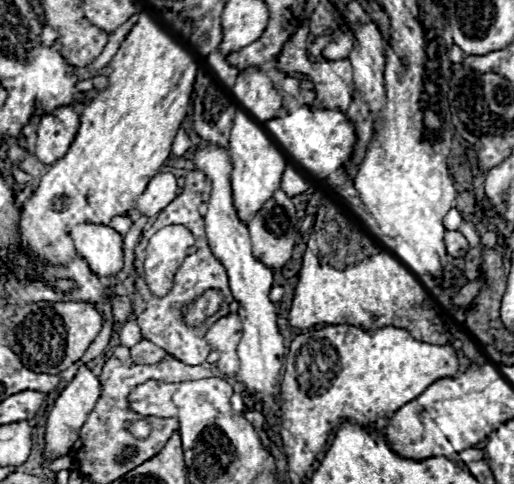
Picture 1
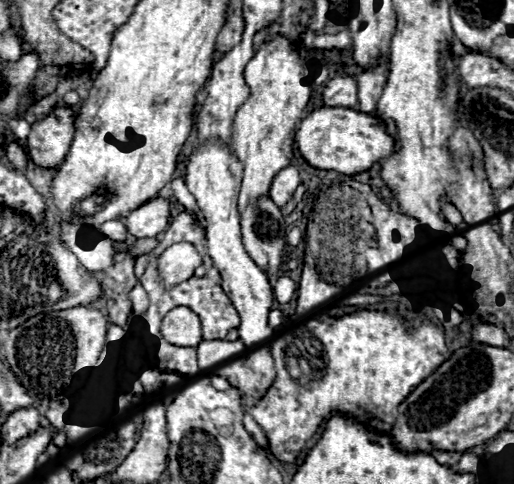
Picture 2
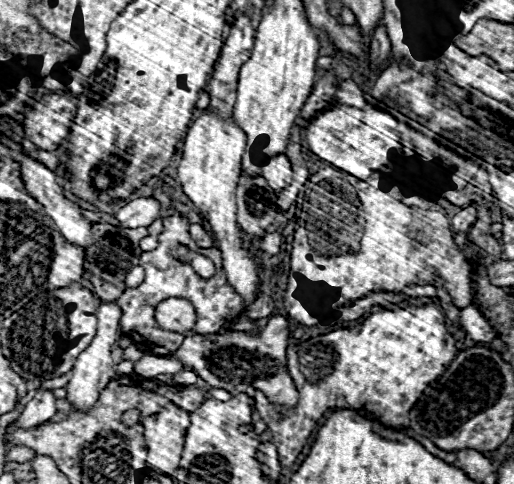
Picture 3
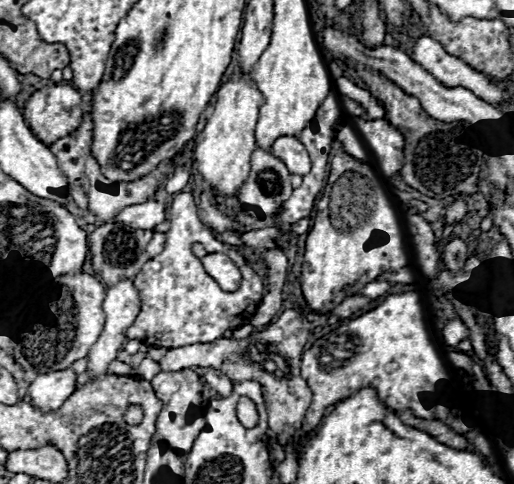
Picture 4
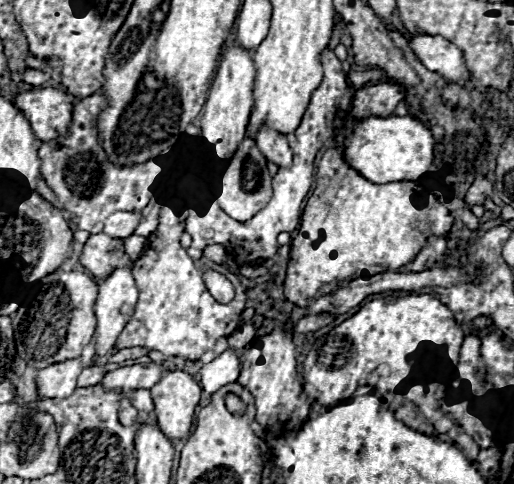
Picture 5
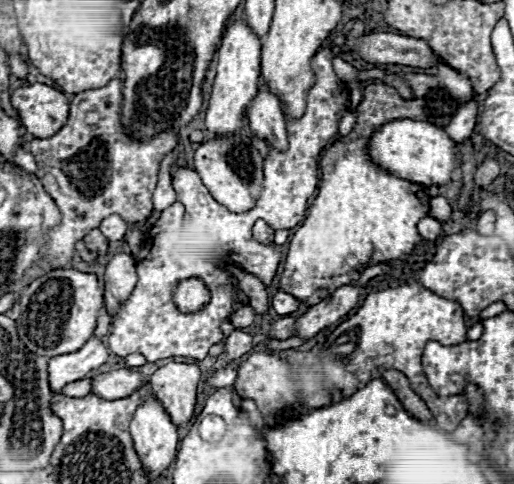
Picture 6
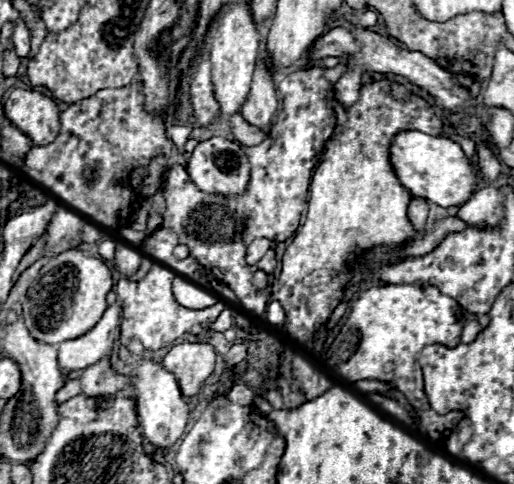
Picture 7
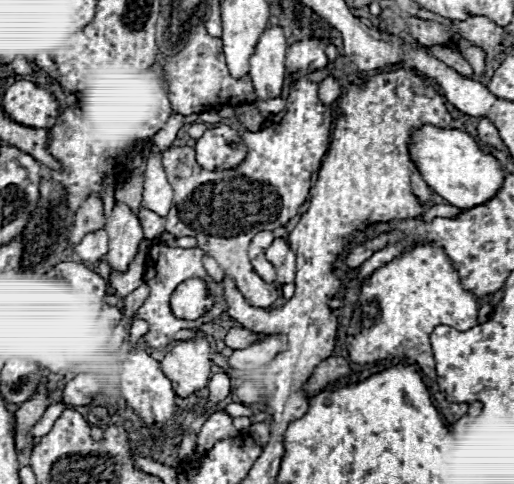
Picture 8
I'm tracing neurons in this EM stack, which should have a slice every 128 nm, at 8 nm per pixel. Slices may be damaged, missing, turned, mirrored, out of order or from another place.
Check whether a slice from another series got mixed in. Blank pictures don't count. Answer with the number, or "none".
none

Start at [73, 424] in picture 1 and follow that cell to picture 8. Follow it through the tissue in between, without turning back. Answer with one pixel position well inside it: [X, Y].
[123, 228]

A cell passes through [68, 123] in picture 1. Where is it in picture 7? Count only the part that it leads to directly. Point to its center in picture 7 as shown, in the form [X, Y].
[35, 114]

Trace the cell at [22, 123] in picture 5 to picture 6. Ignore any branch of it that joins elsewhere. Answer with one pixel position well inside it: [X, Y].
[2, 133]

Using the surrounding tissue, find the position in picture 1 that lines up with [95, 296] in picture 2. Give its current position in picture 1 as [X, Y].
[91, 281]

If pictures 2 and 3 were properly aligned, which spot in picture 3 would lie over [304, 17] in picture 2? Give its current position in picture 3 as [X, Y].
[301, 12]

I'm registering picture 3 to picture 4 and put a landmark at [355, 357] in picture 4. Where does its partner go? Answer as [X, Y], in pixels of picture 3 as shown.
[343, 362]

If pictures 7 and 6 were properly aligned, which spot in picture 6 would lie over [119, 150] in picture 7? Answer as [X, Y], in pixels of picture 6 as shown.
[126, 139]

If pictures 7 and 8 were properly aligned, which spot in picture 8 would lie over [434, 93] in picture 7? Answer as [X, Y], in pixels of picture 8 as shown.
[438, 85]

